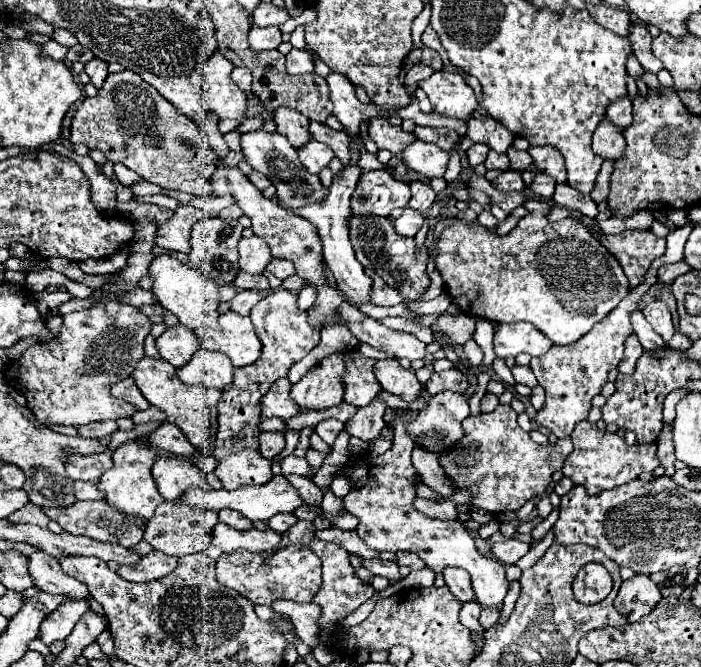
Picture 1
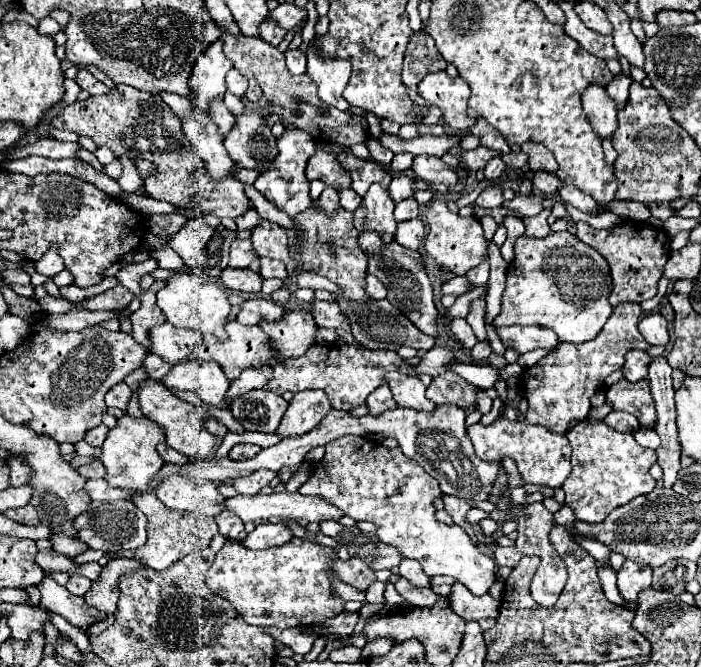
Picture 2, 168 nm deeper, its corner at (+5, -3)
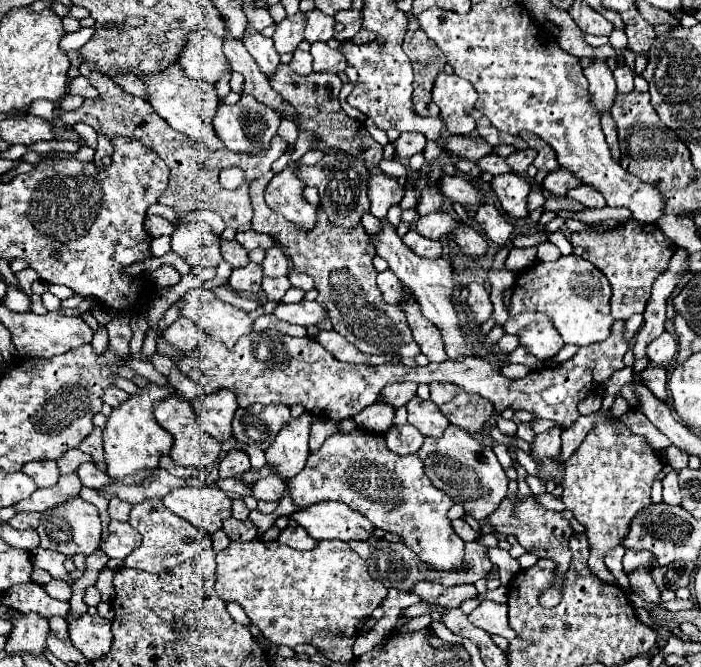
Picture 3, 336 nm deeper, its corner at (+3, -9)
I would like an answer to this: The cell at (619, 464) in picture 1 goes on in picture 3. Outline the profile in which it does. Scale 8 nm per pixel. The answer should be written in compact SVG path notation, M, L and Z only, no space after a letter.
M598 423L586 435L582 445L566 461L562 479L562 501L566 509L584 525L584 535L590 545L588 569L604 583L616 585L616 577L606 567L604 557L612 551L620 537L628 533L630 521L652 503L650 489L656 475L662 471L660 459L644 437L634 435L624 423Z

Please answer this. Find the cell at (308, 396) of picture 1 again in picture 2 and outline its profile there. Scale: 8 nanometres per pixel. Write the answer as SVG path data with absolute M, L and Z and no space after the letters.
M324 391L296 393L288 405L286 415L282 417L282 421L276 429L276 435L280 439L304 435L312 427L316 427L326 417L328 411L330 411L330 403L328 403Z

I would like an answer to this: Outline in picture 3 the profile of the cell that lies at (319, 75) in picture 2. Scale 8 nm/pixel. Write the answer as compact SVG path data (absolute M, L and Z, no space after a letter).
M316 43L310 47L310 53L314 57L314 71L316 73L334 73L338 75L348 67L344 55L336 49L330 49L326 43Z

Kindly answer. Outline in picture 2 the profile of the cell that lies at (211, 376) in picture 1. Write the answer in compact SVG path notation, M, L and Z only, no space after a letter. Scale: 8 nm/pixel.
M210 361L178 363L170 369L170 373L162 381L168 387L196 393L204 403L212 407L228 409L230 405L226 403L226 391L230 387L230 381L226 379L226 375L222 375L222 369L218 369L216 363Z

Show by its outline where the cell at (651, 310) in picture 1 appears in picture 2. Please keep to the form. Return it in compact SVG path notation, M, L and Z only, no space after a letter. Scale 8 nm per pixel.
M660 313L646 315L638 323L638 329L640 329L640 333L642 333L642 337L646 339L648 345L668 345L668 341L670 341L668 323Z

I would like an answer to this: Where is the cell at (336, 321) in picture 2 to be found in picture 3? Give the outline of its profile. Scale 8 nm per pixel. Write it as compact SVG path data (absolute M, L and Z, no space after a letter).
M300 301L300 303L278 303L274 315L282 321L288 323L296 323L302 327L310 327L310 325L318 325L320 321L328 319L328 313L324 313L324 307L318 301Z

